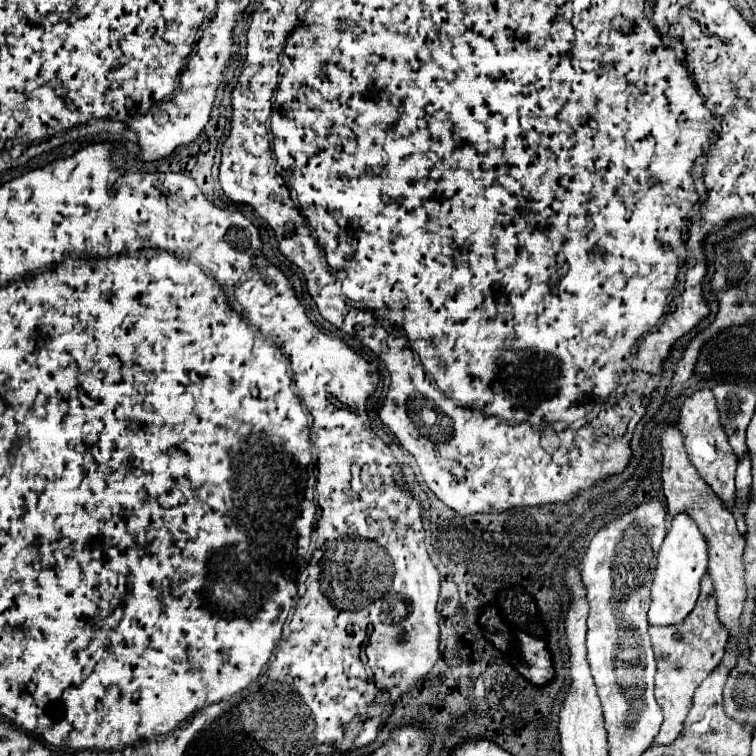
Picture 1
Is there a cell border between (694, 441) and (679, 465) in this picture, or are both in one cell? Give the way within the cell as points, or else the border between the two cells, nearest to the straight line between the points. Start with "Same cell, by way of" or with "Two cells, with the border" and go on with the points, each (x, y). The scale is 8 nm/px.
Two cells, with the border (676, 425), (684, 437), (684, 446), (690, 462), (692, 462), (698, 474), (704, 479), (704, 482), (712, 487), (712, 490), (721, 501)

